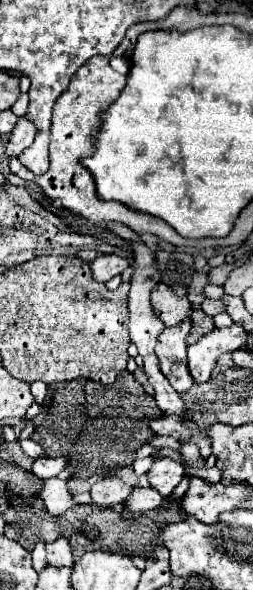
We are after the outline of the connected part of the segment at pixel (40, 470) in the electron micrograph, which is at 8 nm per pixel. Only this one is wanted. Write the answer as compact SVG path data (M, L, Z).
M43 457L43 459L35 459L33 463L33 475L37 475L39 479L49 479L49 477L57 477L65 467L67 467L67 457Z

